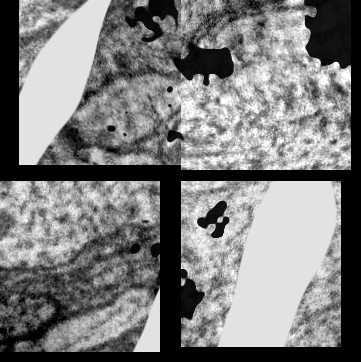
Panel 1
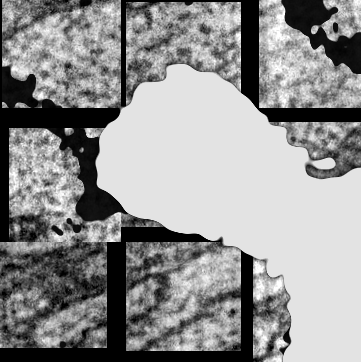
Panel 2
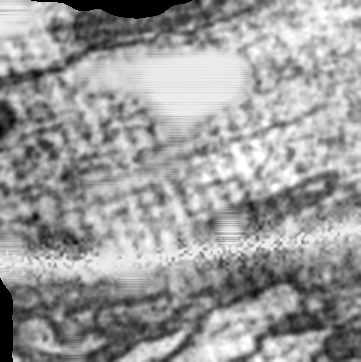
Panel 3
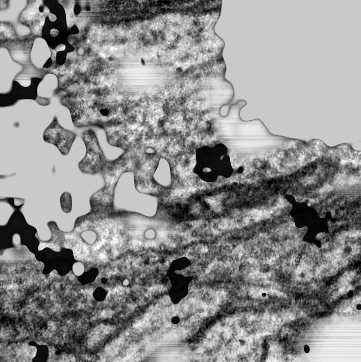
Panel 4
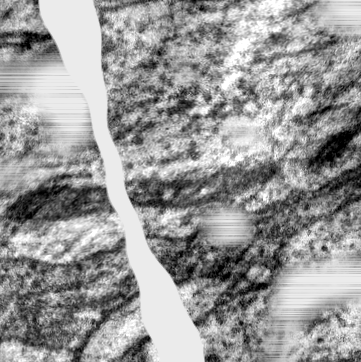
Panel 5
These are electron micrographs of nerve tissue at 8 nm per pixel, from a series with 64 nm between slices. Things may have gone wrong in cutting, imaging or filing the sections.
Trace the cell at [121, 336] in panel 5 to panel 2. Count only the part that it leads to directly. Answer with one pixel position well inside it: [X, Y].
[226, 270]

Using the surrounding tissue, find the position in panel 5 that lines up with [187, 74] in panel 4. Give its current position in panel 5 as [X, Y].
[194, 56]

